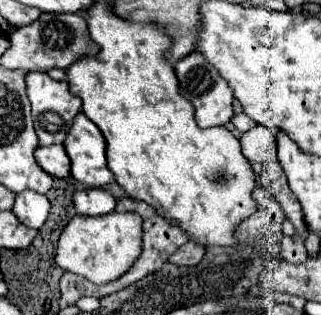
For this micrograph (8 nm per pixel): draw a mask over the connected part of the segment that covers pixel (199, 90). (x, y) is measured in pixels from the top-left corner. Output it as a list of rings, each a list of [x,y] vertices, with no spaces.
[[[191,52],[187,58],[179,60],[175,64],[175,72],[179,78],[181,94],[193,102],[195,106],[195,120],[201,128],[213,128],[213,126],[223,126],[233,118],[233,92],[227,80],[221,78],[221,74],[215,70],[213,64],[207,62],[207,58],[199,52]]]

